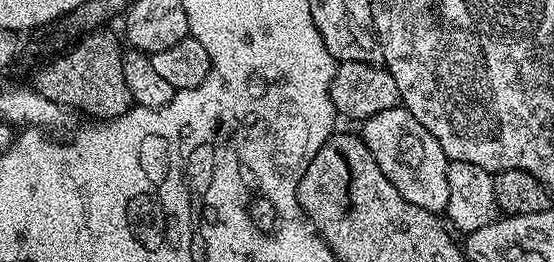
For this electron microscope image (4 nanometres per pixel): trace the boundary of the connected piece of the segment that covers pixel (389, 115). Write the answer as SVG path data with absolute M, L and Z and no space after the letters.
M402 107L389 111L381 111L377 115L367 118L361 125L363 141L373 151L373 159L377 159L377 167L385 171L385 179L401 191L409 203L421 207L425 211L439 215L444 212L449 203L449 175L447 166L449 159L429 131L413 119L413 115Z

